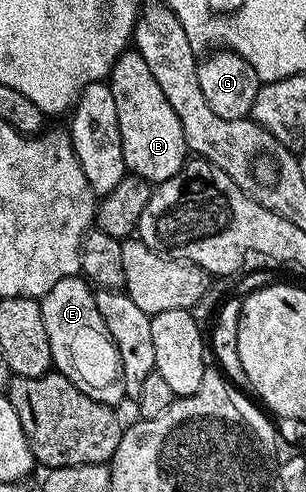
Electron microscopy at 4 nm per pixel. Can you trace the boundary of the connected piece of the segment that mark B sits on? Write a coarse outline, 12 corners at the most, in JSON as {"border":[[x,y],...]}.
{"border":[[140,52],[107,83],[126,169],[153,186],[187,159],[183,125]]}

